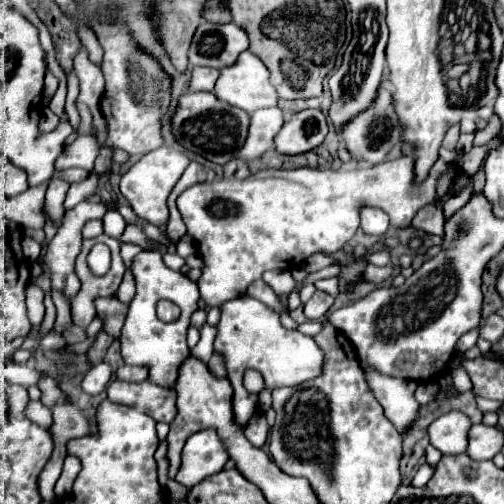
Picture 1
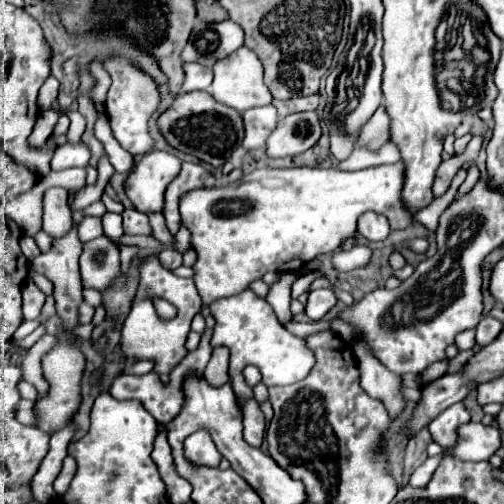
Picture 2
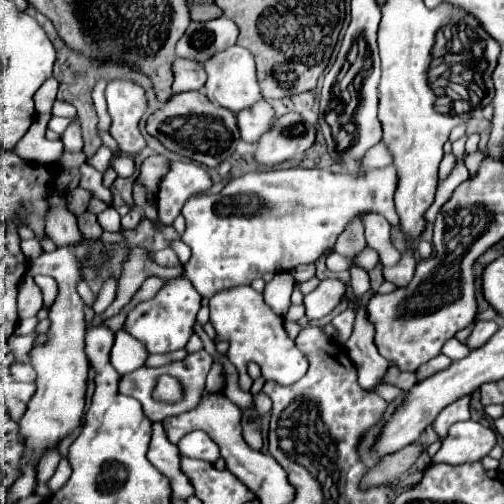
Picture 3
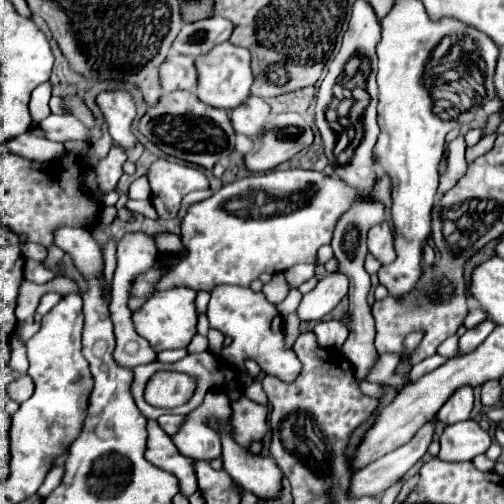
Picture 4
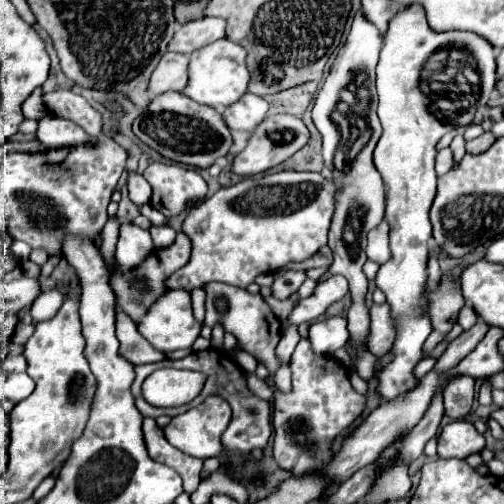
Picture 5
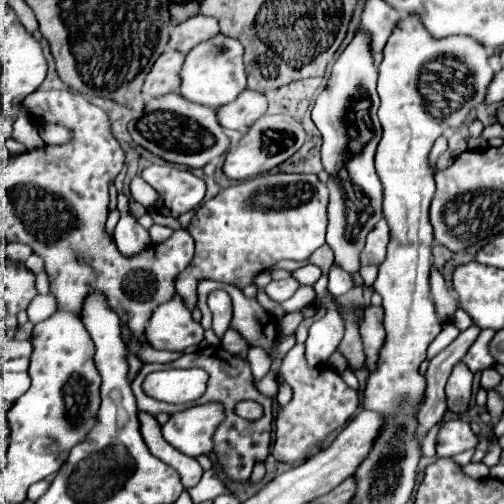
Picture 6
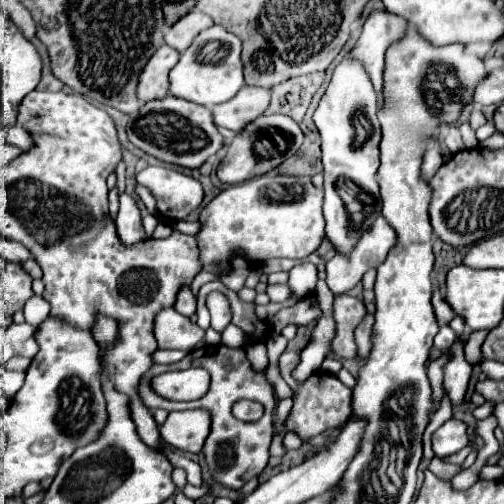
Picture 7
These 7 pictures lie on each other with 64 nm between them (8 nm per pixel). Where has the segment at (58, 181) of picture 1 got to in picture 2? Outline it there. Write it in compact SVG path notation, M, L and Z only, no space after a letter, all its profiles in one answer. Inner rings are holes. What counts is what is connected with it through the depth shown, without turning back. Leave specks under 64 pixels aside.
M50 188L44 194L44 226L52 238L64 236L72 226L72 210L68 208L68 190L66 188Z

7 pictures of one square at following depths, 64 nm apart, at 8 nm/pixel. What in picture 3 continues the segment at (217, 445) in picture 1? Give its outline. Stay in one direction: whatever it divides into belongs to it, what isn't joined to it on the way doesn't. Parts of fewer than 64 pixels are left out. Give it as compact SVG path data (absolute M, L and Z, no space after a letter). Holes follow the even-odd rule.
M194 430L190 434L186 434L180 442L178 442L178 448L184 456L188 458L200 458L200 460L206 460L206 458L212 458L214 462L220 458L220 450L218 446L210 440L210 436L202 430Z

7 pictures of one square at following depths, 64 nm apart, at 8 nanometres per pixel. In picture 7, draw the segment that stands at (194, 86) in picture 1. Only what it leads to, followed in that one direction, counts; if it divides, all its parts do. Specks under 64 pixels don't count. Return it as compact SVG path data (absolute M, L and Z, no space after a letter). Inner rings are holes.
M168 44L158 48L158 52L148 60L144 72L140 74L138 98L142 102L164 98L168 94L168 72L178 64L178 60L180 54Z

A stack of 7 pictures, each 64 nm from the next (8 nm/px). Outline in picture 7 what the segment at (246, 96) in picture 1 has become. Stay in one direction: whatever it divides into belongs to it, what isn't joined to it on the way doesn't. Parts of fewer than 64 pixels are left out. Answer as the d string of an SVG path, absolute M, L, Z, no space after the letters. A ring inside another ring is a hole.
M200 34L194 44L180 56L180 62L174 66L174 70L170 72L170 94L202 104L202 106L216 106L222 102L228 102L230 98L234 98L238 94L238 90L244 86L244 74L242 74L242 60L240 60L240 50L242 44L236 36L228 34L218 38L224 40L224 44L228 44L228 56L224 56L224 60L220 60L220 64L204 64L200 60L200 48L204 48L204 40L208 40L208 34Z

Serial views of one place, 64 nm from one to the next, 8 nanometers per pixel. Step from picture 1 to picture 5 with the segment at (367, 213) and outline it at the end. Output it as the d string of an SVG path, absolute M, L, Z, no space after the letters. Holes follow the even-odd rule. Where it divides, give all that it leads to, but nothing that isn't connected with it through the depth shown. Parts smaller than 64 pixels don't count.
M386 220L368 234L368 258L370 260L374 260L378 264L384 264L390 260L392 254L390 254L390 246L388 246L388 234L390 234L390 228L388 228Z

